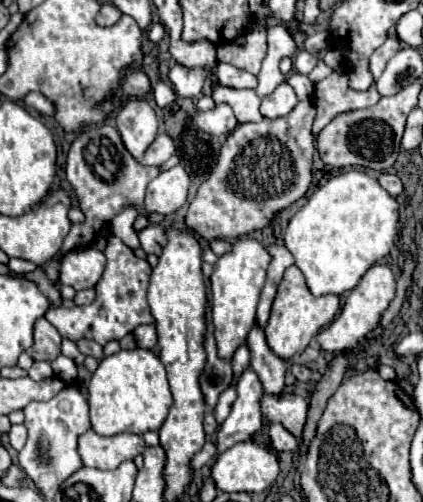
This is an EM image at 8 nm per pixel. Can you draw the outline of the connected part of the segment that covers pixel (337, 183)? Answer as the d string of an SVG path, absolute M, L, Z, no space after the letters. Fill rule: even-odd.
M347 171L331 177L309 197L307 205L291 217L283 239L313 295L343 295L361 281L371 265L393 249L397 223L397 199L367 173Z

